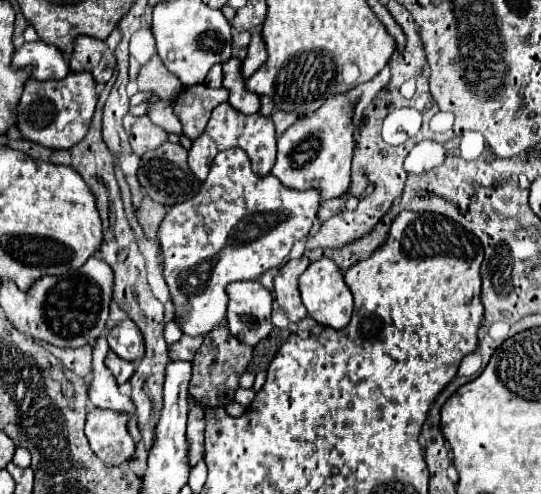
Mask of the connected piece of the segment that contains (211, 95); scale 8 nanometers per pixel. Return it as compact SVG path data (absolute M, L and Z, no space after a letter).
M206 84L186 86L174 100L174 114L182 122L182 134L196 140L204 131L212 110L226 100L226 88L206 88Z

